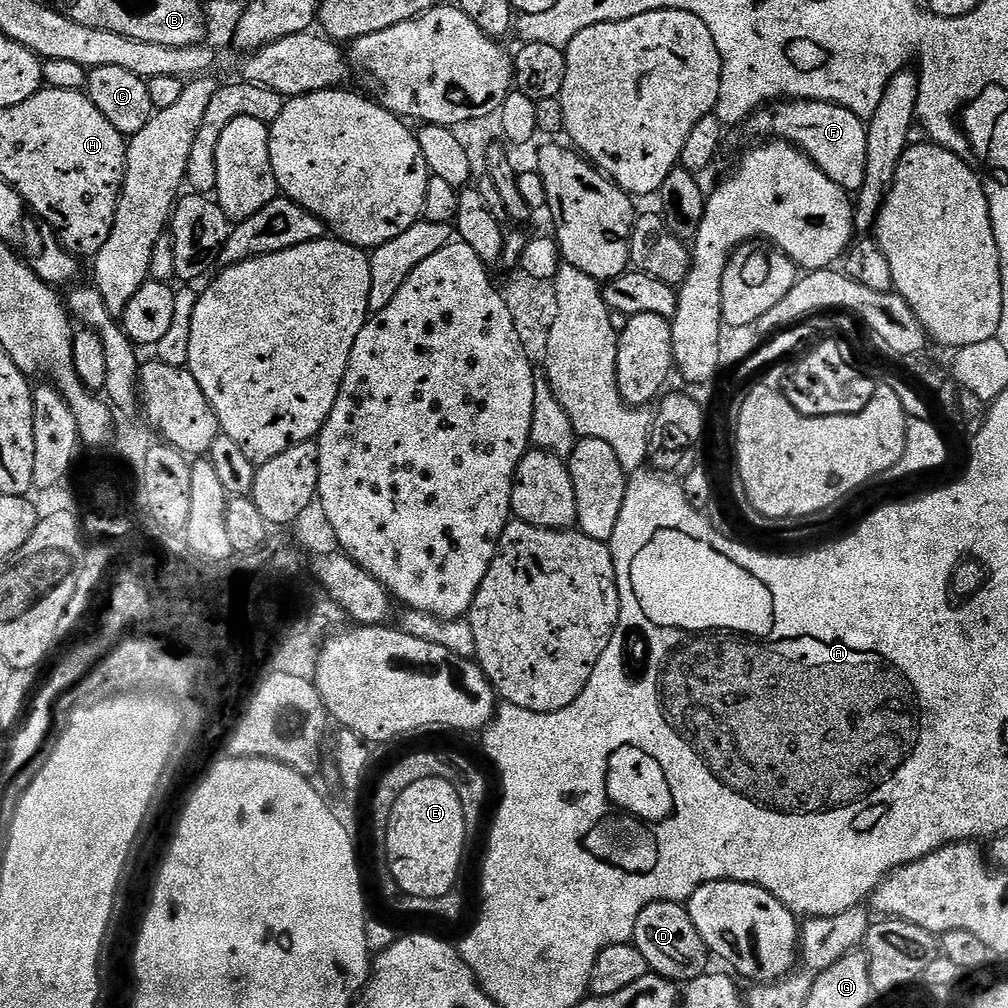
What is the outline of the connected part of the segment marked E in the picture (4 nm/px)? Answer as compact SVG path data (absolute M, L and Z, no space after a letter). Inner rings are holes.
M422 778L414 786L402 790L402 798L394 802L394 810L388 816L388 828L382 835L384 852L388 855L386 867L399 891L405 897L442 899L456 888L460 876L460 863L466 855L468 843L467 824L463 818L462 804L454 785L442 778Z

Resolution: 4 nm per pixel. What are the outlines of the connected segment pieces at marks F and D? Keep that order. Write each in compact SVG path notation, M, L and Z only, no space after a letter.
M778 100L769 102L762 108L756 109L746 121L756 138L775 138L784 140L788 144L795 144L817 164L825 174L838 186L842 186L845 192L855 194L859 192L862 182L866 182L866 138L868 130L865 121L860 120L851 112L837 104L822 102L821 100Z
M654 902L638 914L638 922L634 926L631 943L646 958L649 969L655 975L673 982L687 982L704 975L709 971L710 953L706 942L702 942L702 934L698 934L698 926L690 918L687 907L683 903Z

